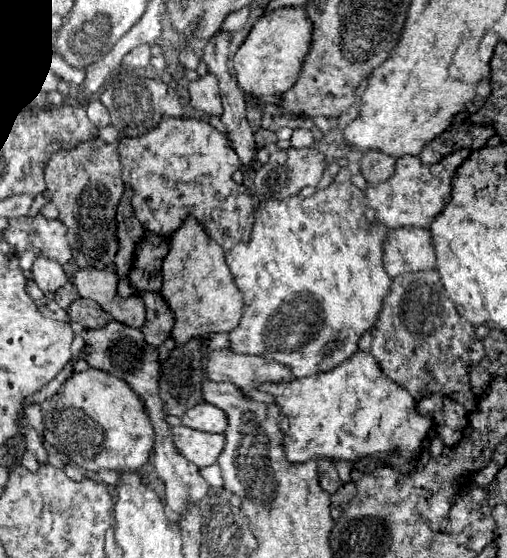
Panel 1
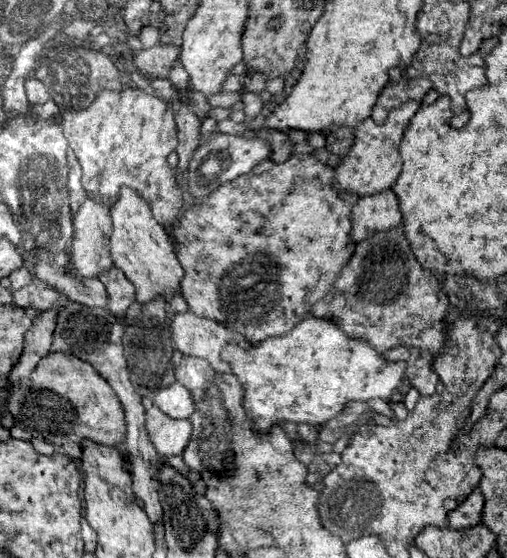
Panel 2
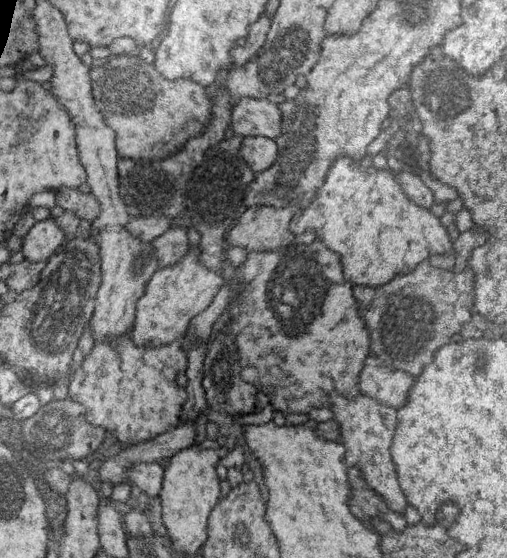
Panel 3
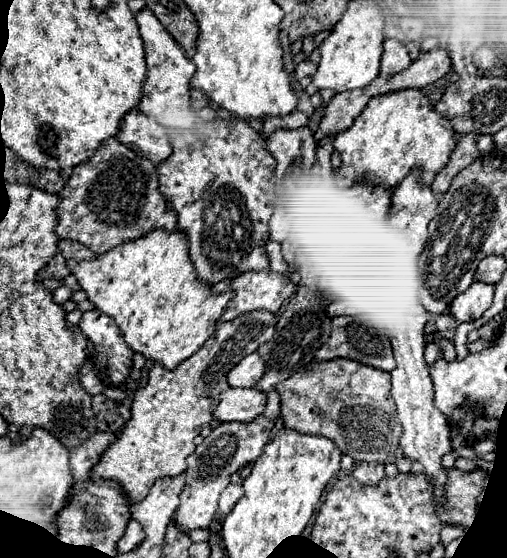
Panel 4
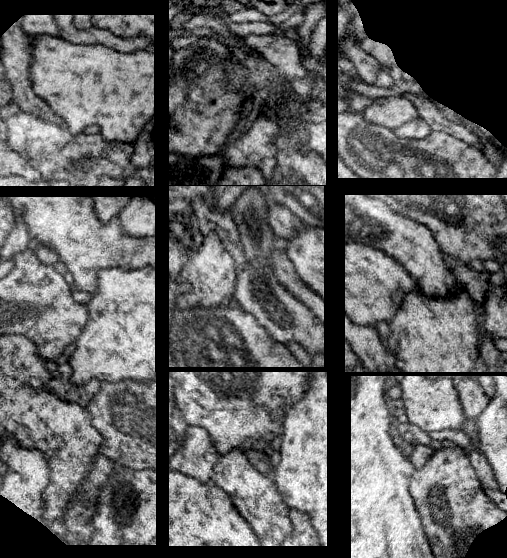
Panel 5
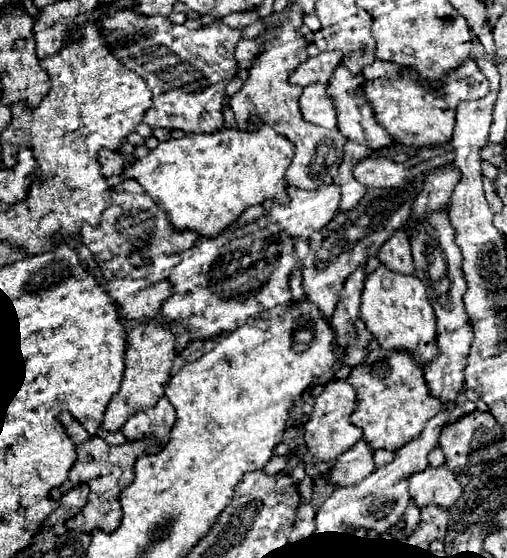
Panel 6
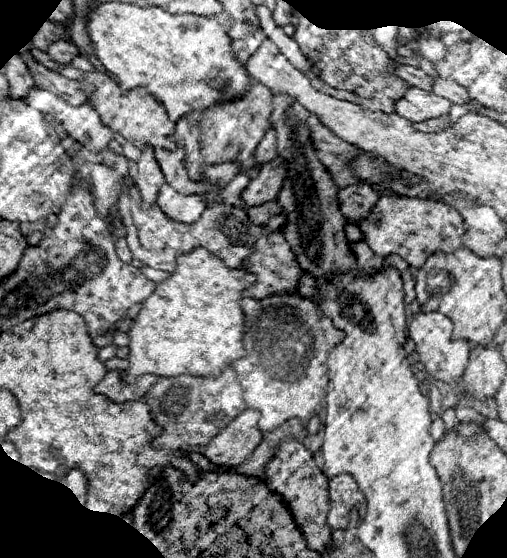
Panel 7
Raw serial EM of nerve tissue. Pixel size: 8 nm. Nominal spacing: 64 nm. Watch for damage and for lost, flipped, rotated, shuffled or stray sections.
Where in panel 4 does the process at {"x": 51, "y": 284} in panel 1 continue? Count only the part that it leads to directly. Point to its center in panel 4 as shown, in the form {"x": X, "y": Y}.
{"x": 471, "y": 305}

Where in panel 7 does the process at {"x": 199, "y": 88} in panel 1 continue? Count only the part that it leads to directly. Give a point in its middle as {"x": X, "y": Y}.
{"x": 480, "y": 378}

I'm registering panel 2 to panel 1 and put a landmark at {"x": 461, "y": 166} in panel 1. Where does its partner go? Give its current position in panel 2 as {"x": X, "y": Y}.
{"x": 407, "y": 126}

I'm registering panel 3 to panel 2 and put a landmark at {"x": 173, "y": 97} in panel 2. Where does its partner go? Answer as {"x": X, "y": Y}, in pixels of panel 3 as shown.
{"x": 166, "y": 440}

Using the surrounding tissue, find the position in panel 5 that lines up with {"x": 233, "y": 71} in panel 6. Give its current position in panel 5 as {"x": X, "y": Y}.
{"x": 58, "y": 268}

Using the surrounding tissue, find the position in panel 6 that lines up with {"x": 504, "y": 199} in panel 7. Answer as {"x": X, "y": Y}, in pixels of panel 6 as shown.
{"x": 482, "y": 382}

